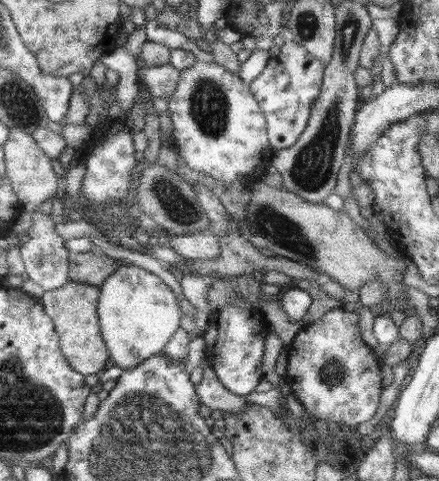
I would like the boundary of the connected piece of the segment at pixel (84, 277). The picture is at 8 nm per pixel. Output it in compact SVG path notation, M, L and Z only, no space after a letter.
M100 251L72 253L70 280L102 286L109 276L122 268L125 260L112 258Z

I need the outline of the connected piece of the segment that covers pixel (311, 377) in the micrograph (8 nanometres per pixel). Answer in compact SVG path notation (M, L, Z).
M334 307L315 322L304 325L290 343L286 368L292 394L308 414L344 423L352 430L376 414L384 390L380 362L362 341L360 321L362 316L355 307Z

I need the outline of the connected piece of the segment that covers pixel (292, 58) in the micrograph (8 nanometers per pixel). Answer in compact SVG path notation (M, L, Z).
M288 38L279 54L269 57L264 71L249 85L264 114L272 150L291 148L308 127L312 108L322 89L324 67L304 46Z

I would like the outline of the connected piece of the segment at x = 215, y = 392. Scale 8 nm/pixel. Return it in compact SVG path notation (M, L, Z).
M207 363L204 366L202 381L196 384L196 393L198 393L200 403L204 403L212 410L221 410L223 413L236 413L250 405L246 395L240 396L229 391L218 380L216 373Z

